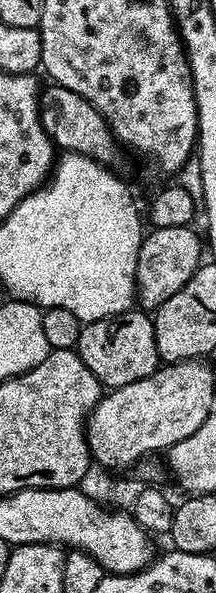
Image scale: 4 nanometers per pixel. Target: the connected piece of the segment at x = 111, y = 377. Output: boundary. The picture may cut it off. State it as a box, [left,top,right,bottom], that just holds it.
[75,311,161,390]

